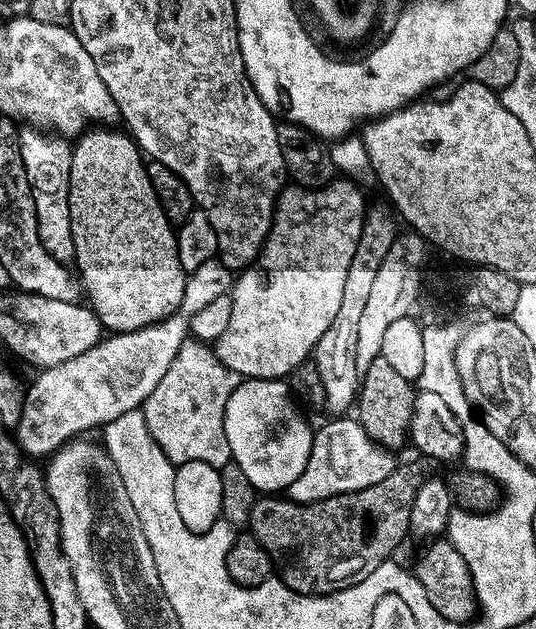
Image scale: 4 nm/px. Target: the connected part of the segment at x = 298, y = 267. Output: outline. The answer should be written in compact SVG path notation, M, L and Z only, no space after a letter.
M336 180L322 188L304 188L298 184L291 184L280 193L275 204L275 220L271 223L271 233L264 243L262 251L257 261L243 275L238 275L237 290L239 295L232 297L232 315L229 319L228 327L221 336L213 342L213 349L216 356L233 372L239 374L240 379L249 378L278 378L286 379L298 366L304 365L312 357L316 344L324 336L325 330L337 316L337 308L341 305L341 296L345 291L345 278L349 270L350 261L353 260L354 254L358 250L358 244L361 240L365 219L369 213L367 202L363 199L363 194L358 190L356 183L351 180Z

